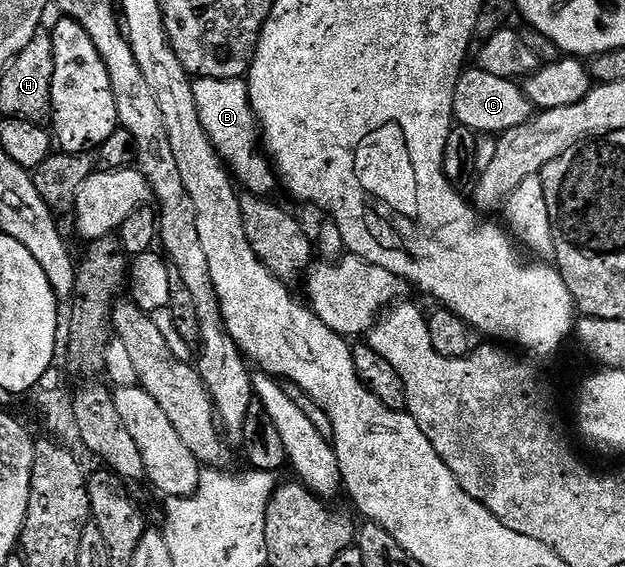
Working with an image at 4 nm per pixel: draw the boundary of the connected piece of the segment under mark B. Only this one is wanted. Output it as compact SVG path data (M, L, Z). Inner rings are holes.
M194 78L196 110L200 112L200 122L208 140L222 157L226 169L236 179L239 187L259 196L270 196L274 189L279 189L280 179L267 155L260 152L260 127L258 118L250 103L249 85L241 78L216 80L215 78Z

